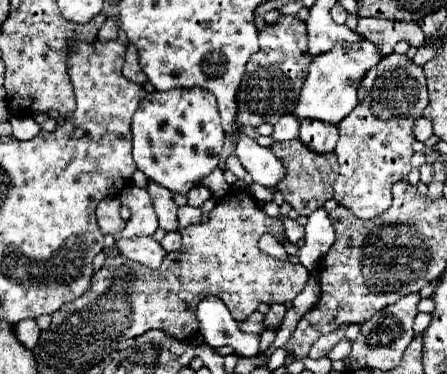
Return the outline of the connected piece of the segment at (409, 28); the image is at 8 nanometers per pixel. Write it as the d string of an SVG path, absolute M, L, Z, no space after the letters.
M358 19L358 25L354 31L374 43L380 43L382 55L392 53L394 45L402 39L406 39L414 47L420 47L426 39L418 23L392 23L384 19L382 21L380 19Z

